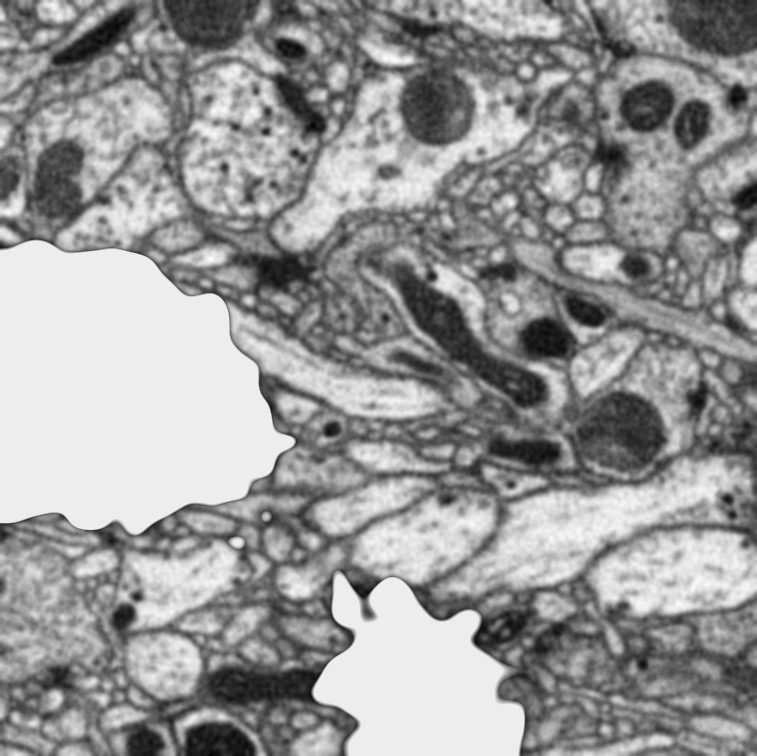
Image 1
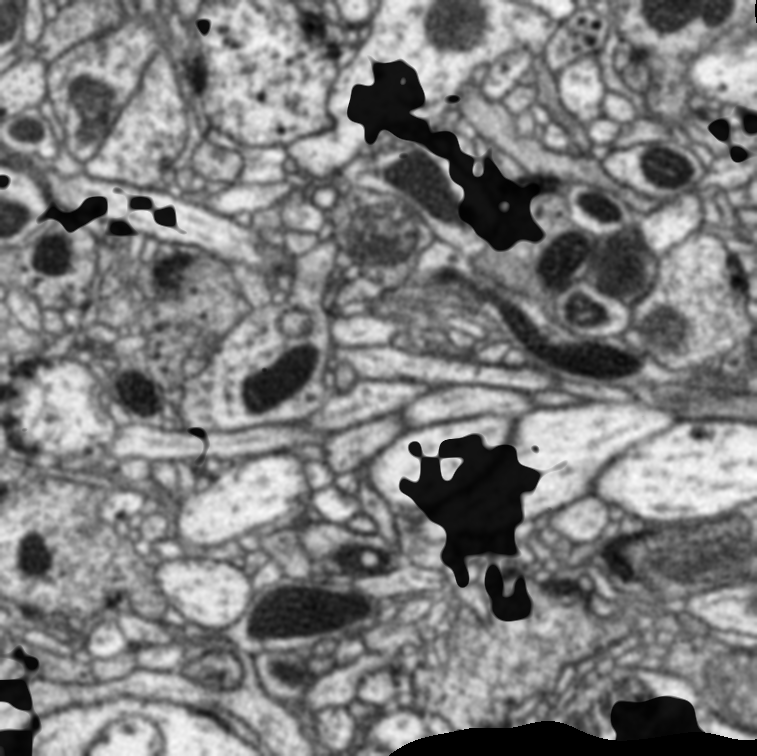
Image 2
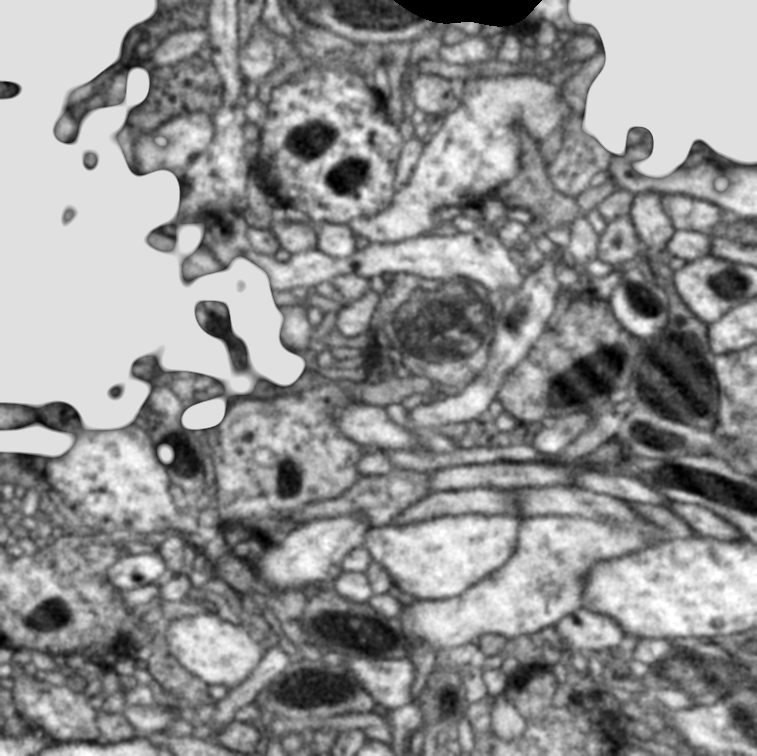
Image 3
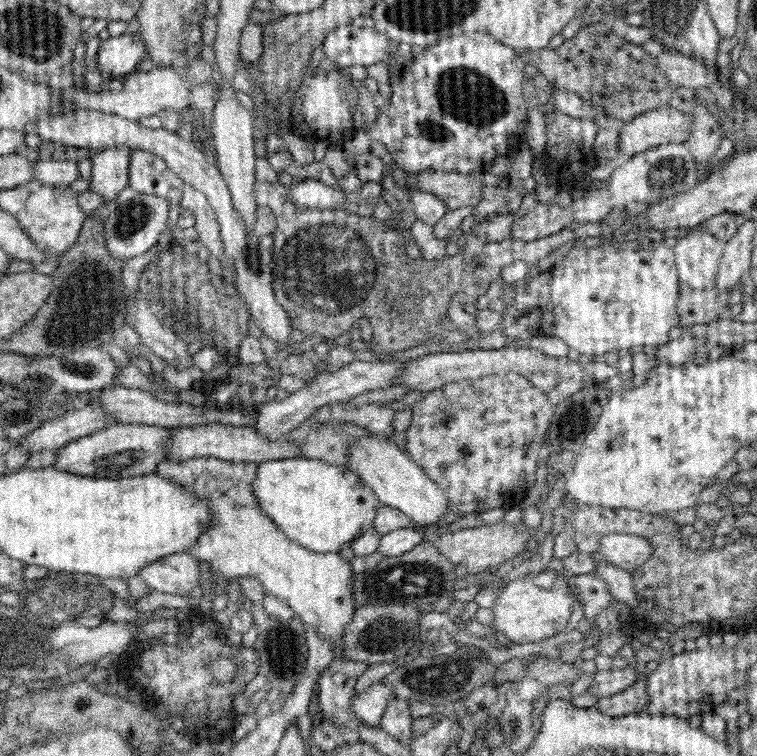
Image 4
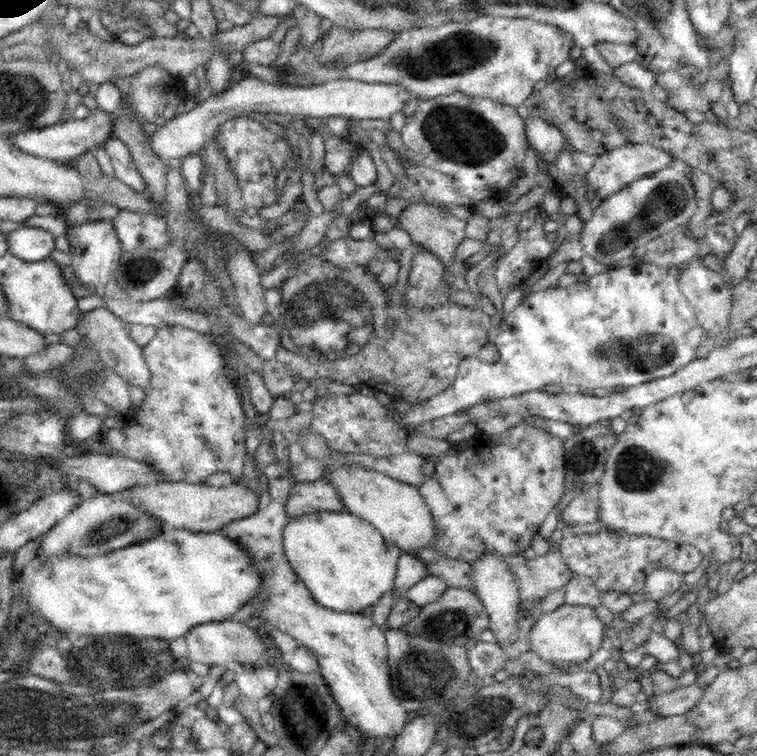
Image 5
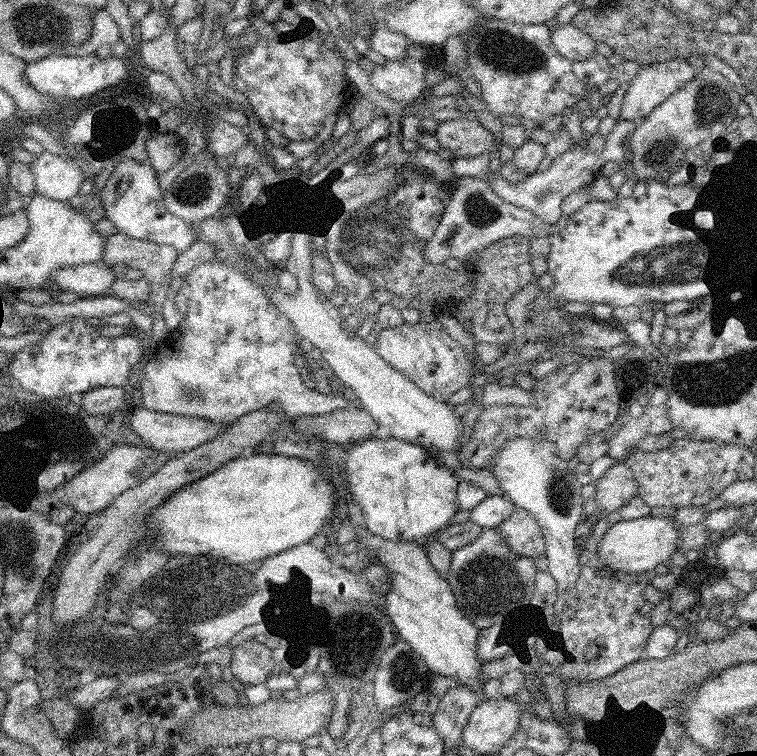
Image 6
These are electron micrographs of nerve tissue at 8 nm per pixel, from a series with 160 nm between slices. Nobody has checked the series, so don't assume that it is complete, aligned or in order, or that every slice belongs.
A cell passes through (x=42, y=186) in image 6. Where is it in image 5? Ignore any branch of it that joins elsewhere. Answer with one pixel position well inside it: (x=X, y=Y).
(x=29, y=244)

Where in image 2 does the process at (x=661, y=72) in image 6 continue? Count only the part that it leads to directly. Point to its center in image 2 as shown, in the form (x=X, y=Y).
(x=24, y=84)

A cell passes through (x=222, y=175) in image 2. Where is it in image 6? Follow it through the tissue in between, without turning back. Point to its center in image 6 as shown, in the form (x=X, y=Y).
(x=464, y=136)

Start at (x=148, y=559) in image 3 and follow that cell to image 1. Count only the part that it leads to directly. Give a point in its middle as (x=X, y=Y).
(x=100, y=561)

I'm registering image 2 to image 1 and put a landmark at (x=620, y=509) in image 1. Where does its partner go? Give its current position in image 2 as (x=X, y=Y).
(x=665, y=408)

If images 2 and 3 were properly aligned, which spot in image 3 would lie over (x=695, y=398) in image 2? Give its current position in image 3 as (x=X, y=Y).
(x=735, y=513)

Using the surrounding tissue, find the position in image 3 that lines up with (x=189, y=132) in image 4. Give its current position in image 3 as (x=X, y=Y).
(x=588, y=198)

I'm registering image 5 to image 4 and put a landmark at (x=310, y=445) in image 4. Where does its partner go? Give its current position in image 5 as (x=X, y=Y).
(x=324, y=496)

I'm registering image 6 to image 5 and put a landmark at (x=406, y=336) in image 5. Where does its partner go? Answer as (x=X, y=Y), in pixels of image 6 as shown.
(x=452, y=256)

